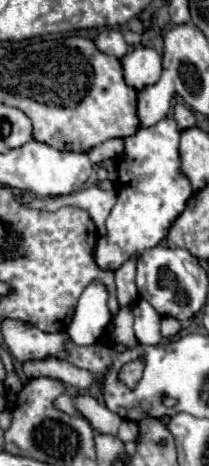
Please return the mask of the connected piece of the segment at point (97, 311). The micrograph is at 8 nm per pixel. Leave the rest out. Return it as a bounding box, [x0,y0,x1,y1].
[68,282,112,344]

